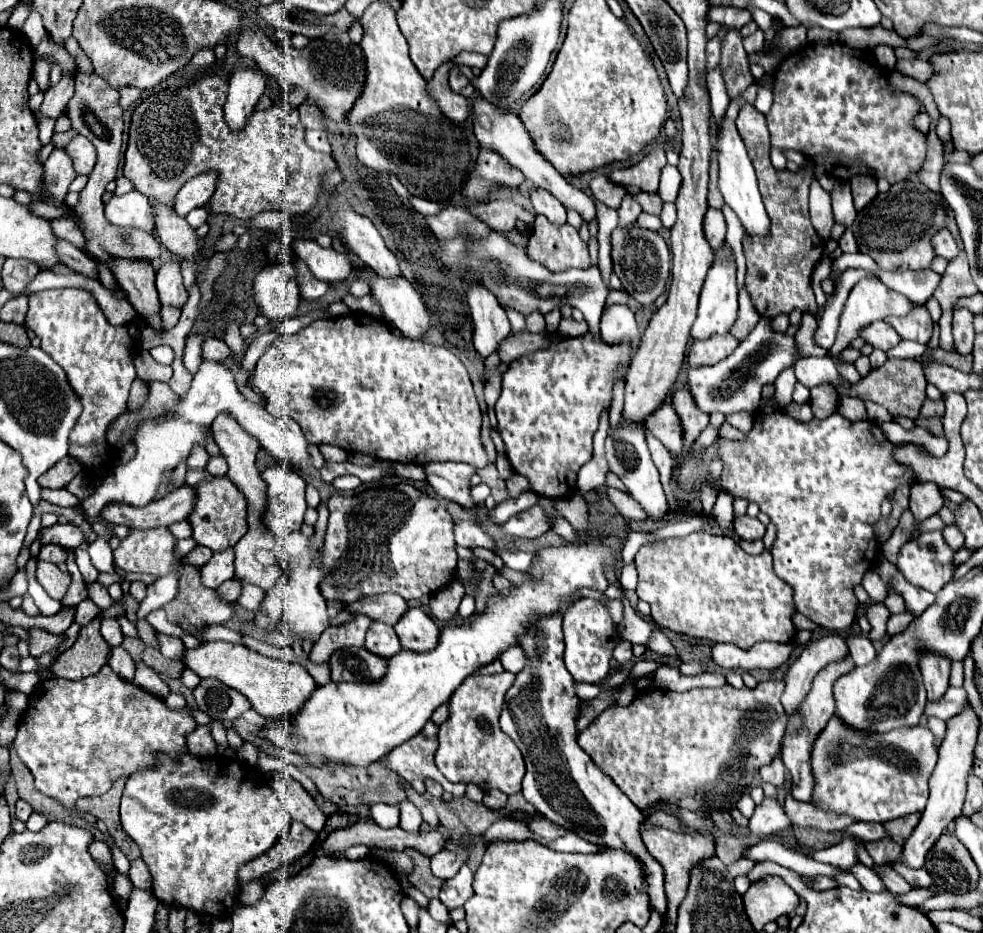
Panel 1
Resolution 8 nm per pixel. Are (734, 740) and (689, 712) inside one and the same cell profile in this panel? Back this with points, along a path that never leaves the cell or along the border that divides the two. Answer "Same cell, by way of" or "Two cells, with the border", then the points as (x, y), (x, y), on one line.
Same cell, by way of (712, 729)

